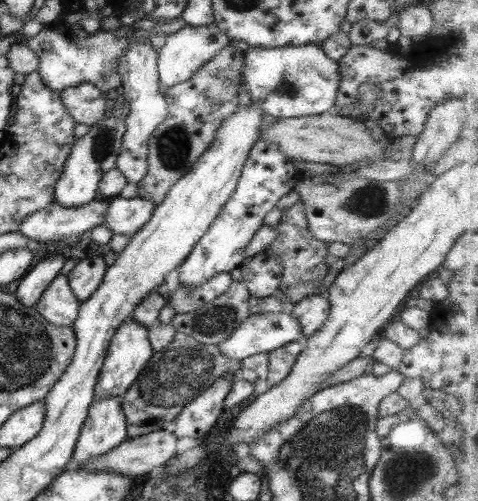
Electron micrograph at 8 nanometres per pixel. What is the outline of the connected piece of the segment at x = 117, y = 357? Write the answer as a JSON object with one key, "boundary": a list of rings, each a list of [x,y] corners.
{"boundary":[[[132,319],[122,322],[108,344],[100,373],[98,373],[96,383],[93,386],[93,401],[123,395],[138,377],[140,370],[146,365],[153,352],[147,338],[146,327],[134,322]]]}

